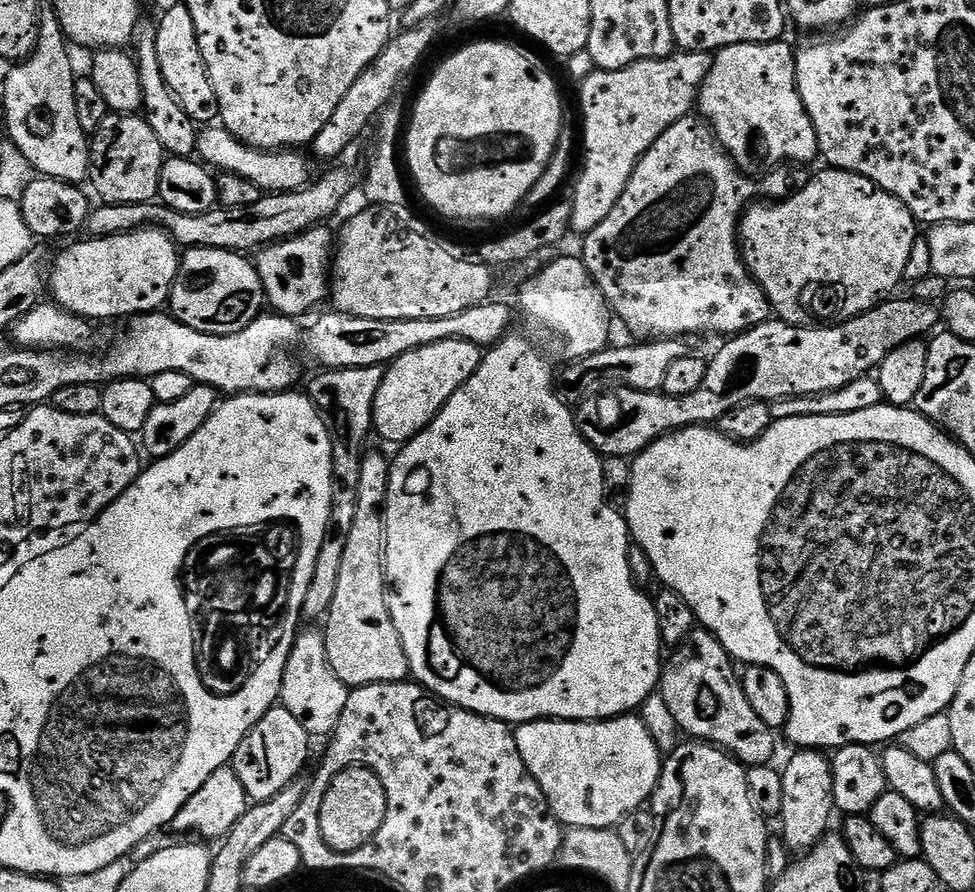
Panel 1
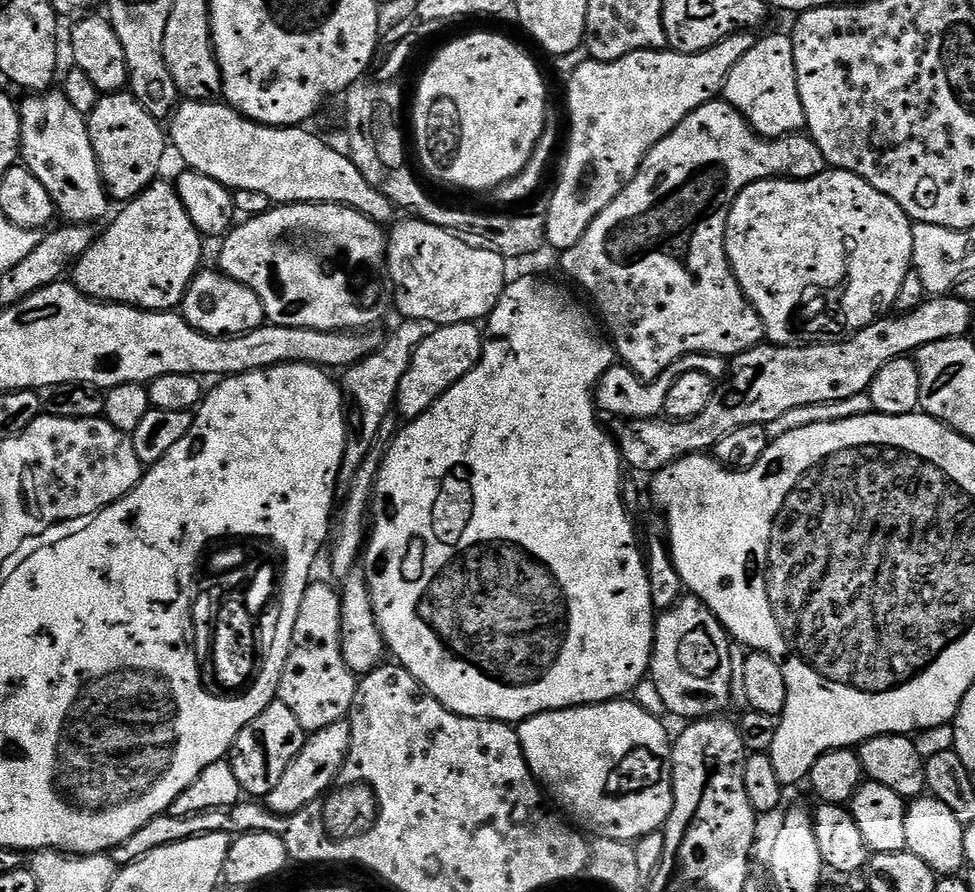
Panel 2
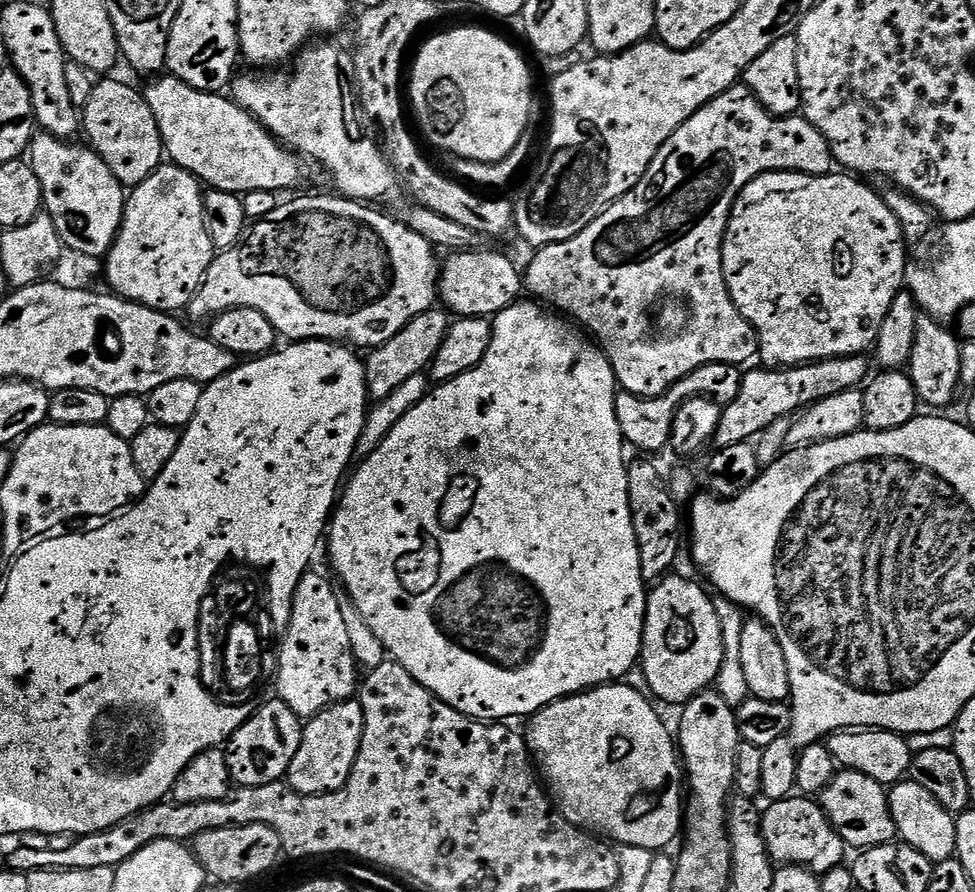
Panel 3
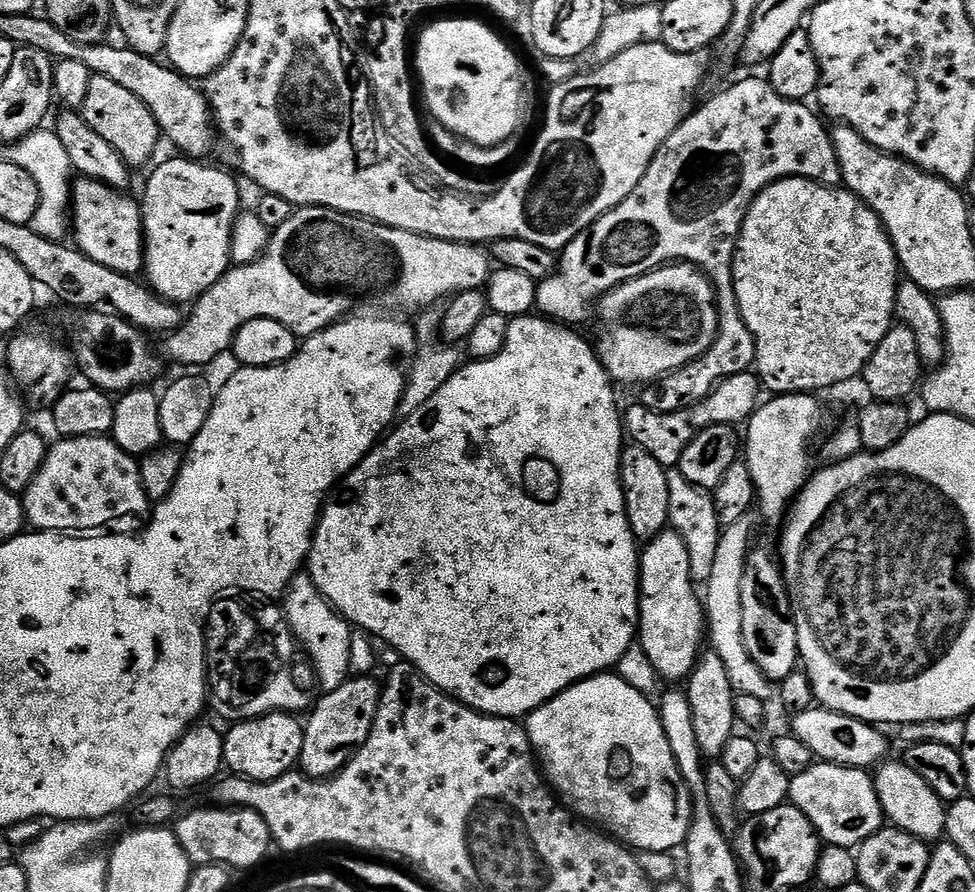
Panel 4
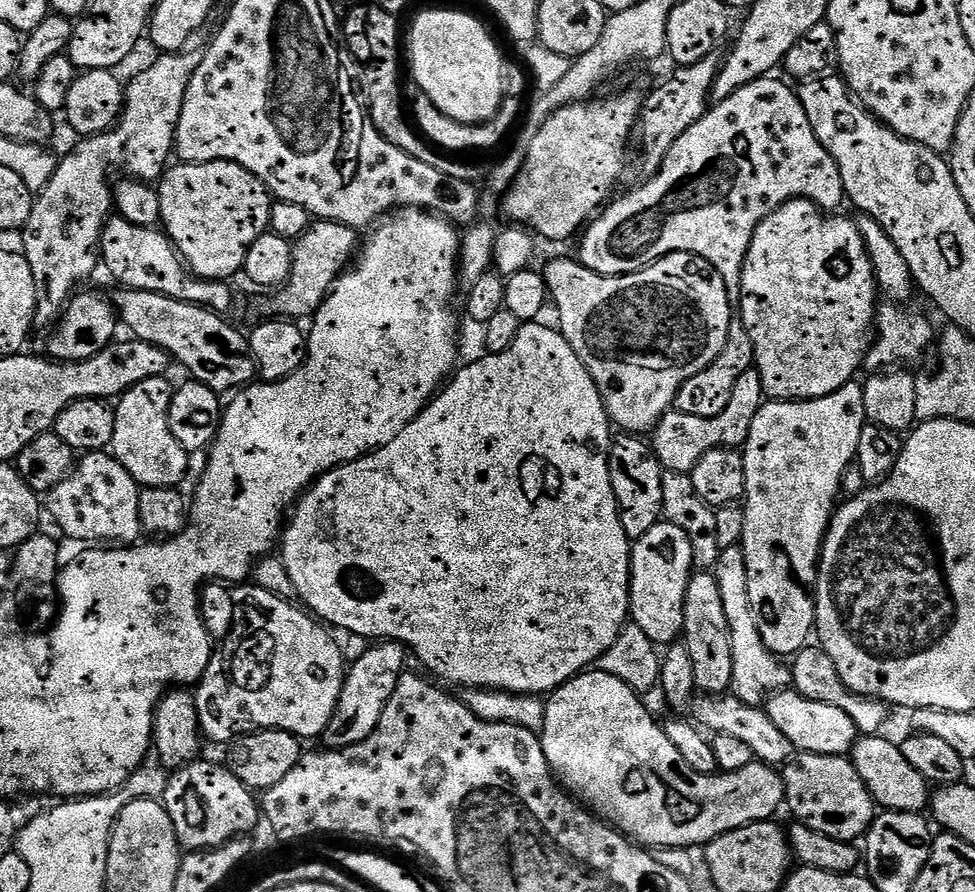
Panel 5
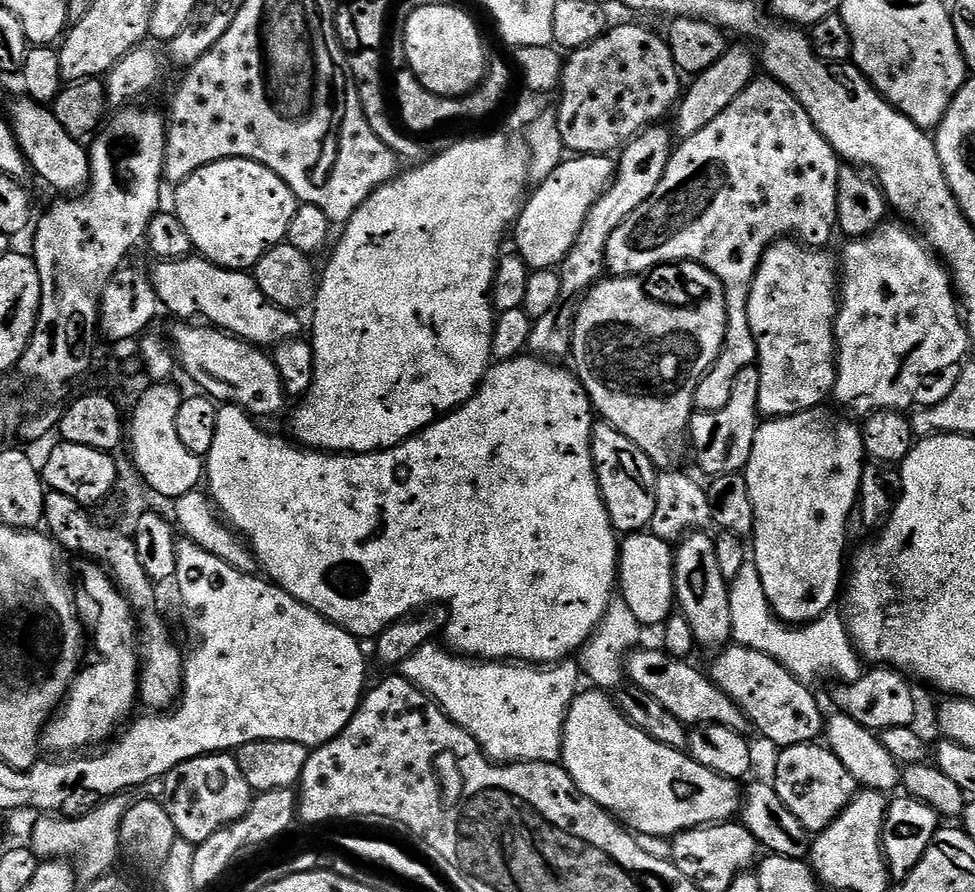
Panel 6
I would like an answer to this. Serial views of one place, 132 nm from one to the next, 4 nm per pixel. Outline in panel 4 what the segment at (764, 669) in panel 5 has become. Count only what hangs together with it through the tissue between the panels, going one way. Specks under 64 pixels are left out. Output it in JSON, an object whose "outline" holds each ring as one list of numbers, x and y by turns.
{"outline":[[741,522,731,530,721,531,717,544,714,570,706,583,708,593,703,593,702,603,706,613,706,636,710,641,711,651,722,658,722,666,726,666,726,675,730,677,730,686,737,697,749,696,765,702,774,696,773,681,767,680,758,670,754,658,746,650,746,642,742,638,742,574,744,562,748,558,750,543,748,544,747,523]]}

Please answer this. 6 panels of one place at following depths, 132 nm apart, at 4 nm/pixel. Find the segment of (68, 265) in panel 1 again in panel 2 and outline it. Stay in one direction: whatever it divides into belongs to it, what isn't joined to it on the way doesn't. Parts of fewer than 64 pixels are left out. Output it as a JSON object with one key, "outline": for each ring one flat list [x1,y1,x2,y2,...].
{"outline":[[157,182,121,208,124,209,116,217,111,217,112,225,105,232,101,231,96,241,76,261,74,283,77,290,92,300,102,300,105,304,128,304,131,308,145,308,147,312,179,309,192,279,201,271,200,259,204,256,205,244,194,222,190,222,190,214,186,214,182,198,178,198,171,183]]}

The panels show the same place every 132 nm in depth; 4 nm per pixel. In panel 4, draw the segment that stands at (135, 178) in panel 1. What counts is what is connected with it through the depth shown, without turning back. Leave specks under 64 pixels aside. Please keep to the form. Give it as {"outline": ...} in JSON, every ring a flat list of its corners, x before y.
{"outline":[[93,76,90,78,90,84,86,89,86,98,79,108,80,117,94,130,94,134,106,138,118,154,130,166,144,164,156,152,156,147,162,144,162,133,154,114,138,98,138,94,130,94,130,90,118,86,118,82,113,82,110,78]]}

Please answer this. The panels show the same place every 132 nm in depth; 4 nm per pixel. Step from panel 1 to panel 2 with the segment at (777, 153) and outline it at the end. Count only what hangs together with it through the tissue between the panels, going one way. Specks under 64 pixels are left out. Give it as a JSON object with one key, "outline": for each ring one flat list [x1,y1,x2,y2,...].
{"outline":[[791,35,757,39,749,52,738,58,724,83,723,99,748,120,749,126,766,140,794,136,806,128,806,114,798,94,798,78,794,70,794,46]]}

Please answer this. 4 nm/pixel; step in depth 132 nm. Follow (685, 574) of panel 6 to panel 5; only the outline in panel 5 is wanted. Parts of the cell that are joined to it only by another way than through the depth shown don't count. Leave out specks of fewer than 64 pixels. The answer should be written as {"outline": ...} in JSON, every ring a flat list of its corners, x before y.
{"outline":[[693,571,684,595,684,630,682,642,694,665,694,682,701,693,719,696,732,686,734,654,730,650,729,626,722,607,722,592,711,571]]}

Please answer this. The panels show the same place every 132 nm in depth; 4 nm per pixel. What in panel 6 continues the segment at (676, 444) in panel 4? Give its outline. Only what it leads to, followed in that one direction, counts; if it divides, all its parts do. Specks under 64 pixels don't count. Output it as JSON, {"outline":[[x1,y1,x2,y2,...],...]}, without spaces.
{"outline":[[753,366,738,374,730,406,717,412,696,412,688,424,687,435,690,437,690,448,696,452,696,464,708,478,721,476,723,472,743,473,754,446,754,434,758,427,758,382,760,369]]}

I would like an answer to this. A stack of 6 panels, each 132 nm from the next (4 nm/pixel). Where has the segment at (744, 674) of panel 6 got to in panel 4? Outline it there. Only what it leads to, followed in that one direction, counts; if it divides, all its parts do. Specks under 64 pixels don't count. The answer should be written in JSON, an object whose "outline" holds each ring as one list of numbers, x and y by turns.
{"outline":[[819,706,807,708,805,712,795,713,791,719,791,735,806,742,806,746,810,746,813,757,825,764,841,764,851,768,872,770,889,755,887,754,889,737,887,735,884,737,880,733,883,731,875,724,867,724,858,718,850,718,846,714,831,712,829,708]]}

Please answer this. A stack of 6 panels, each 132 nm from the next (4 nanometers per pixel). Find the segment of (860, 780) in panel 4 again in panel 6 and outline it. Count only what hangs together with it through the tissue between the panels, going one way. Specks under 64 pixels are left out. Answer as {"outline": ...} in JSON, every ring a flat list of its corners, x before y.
{"outline":[[820,742,781,748,778,755,774,779,778,798,782,798,790,814,794,814,794,818,798,818,798,822,802,822,809,833,819,834,823,828,829,828,857,794,858,785,850,770,842,766,831,748]]}

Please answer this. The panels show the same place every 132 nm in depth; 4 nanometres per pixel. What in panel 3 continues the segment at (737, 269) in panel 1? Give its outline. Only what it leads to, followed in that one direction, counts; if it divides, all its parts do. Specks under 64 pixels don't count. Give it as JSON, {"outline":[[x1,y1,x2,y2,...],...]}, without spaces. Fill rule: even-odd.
{"outline":[[748,87,728,88,718,98,714,98,706,106,697,110,685,124,678,126,676,133,658,150,654,162,650,162,644,177,622,198,615,200,603,214,594,218,594,222,590,222,590,226,586,226,586,230,582,230,577,236,566,242,547,244,544,248,535,249,534,255,536,257,529,262,528,272,526,268,527,291,529,288,537,296,533,296,537,301,559,310,565,317,575,321,581,329,591,333,595,343,599,344,607,354,610,366,616,375,617,385,623,391,635,396,658,398,670,391,675,384,682,382,682,378,686,378,688,374,694,374,694,370,707,364,744,366,747,360,755,361,757,359,760,351,760,339,756,336,754,326,750,322,746,322,746,318,738,310,738,306,734,306,734,298,730,298,730,290,726,286,726,278,722,274,722,246,734,202,741,190,751,180,767,172,801,172,807,176,826,176,833,171,833,168,832,151,826,138,822,138,820,131,809,120,805,120,803,115,776,116,773,112,768,112,766,106,762,106,762,102,758,102,758,98],[663,300,681,300,684,303,684,317,681,318,680,325,673,332,663,332,662,329,656,328,655,322,652,321,652,311]]}

